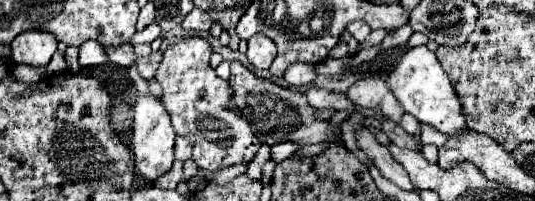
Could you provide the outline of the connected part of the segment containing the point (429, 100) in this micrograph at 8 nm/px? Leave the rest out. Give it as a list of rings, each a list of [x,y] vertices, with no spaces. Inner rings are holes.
[[[427,45],[411,47],[399,59],[395,69],[389,73],[387,83],[389,83],[389,89],[393,91],[393,95],[403,105],[403,109],[407,113],[411,113],[413,117],[417,117],[417,121],[429,123],[429,125],[437,127],[445,135],[451,135],[451,133],[461,131],[461,129],[467,127],[461,103],[457,99],[457,93],[453,91],[451,81],[449,81],[447,73],[441,69],[435,53],[429,51]]]

